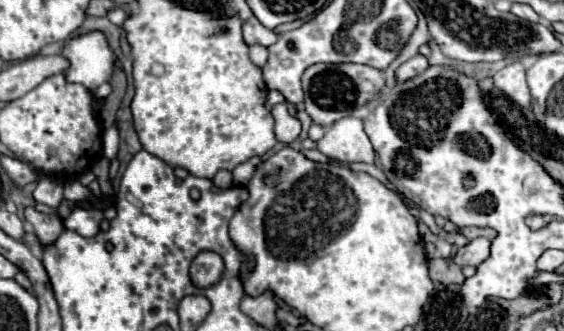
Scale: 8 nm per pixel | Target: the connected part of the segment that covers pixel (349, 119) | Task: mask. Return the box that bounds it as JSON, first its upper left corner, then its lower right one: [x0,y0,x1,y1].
[318,116,376,164]

